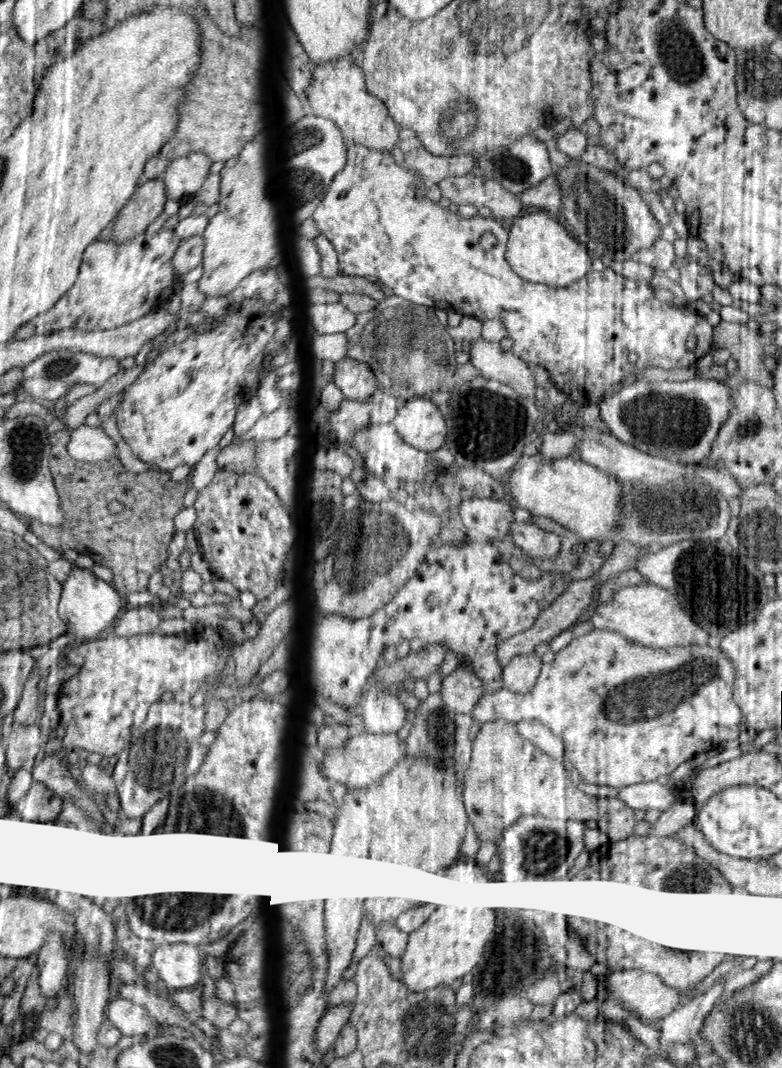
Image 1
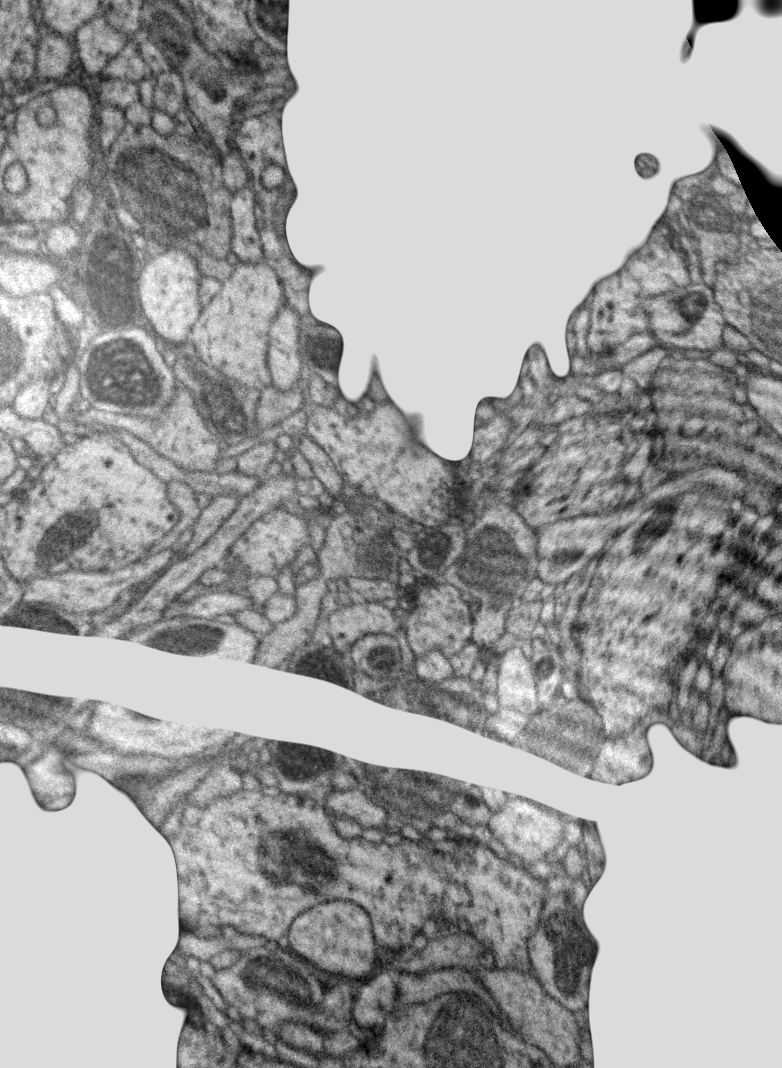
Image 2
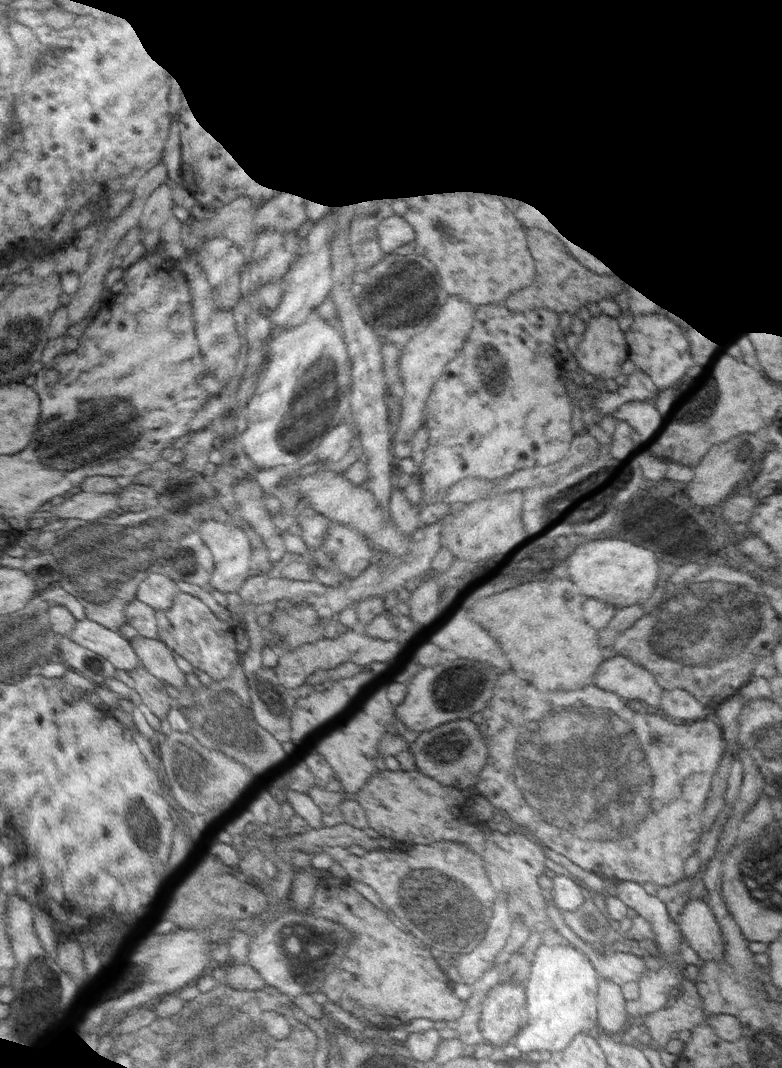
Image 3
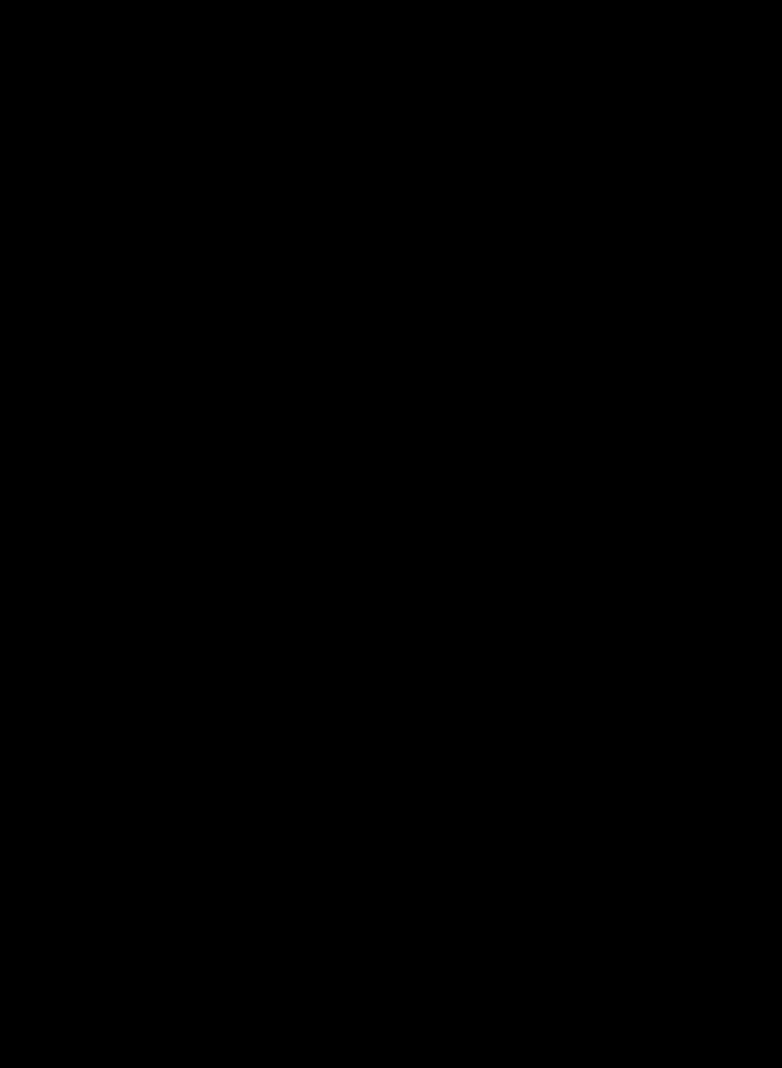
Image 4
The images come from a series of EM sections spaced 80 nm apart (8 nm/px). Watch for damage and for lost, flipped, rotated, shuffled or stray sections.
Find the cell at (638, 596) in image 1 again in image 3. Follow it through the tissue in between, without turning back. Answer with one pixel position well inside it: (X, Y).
(424, 358)

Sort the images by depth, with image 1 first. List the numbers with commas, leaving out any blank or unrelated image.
1, 2, 3

